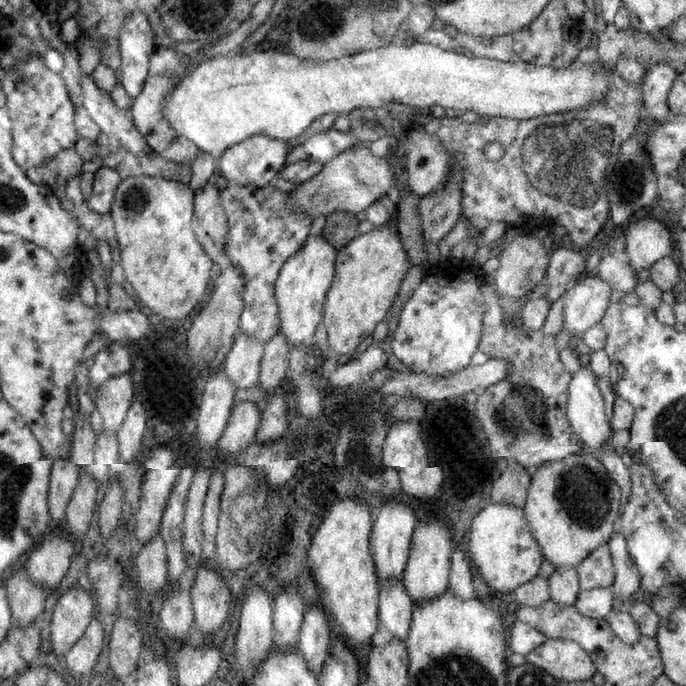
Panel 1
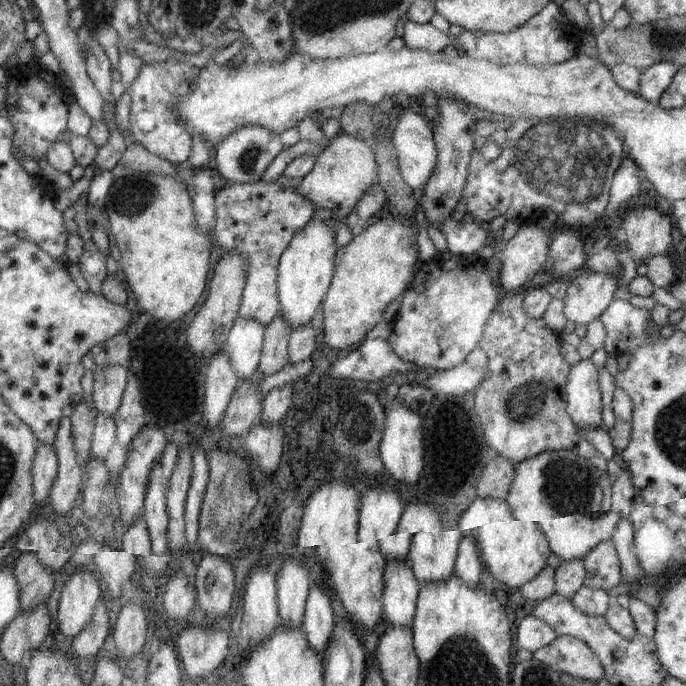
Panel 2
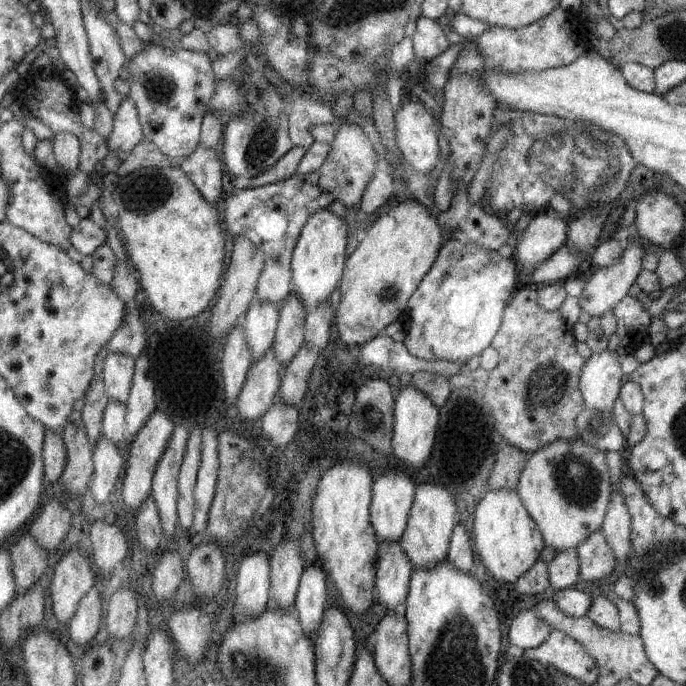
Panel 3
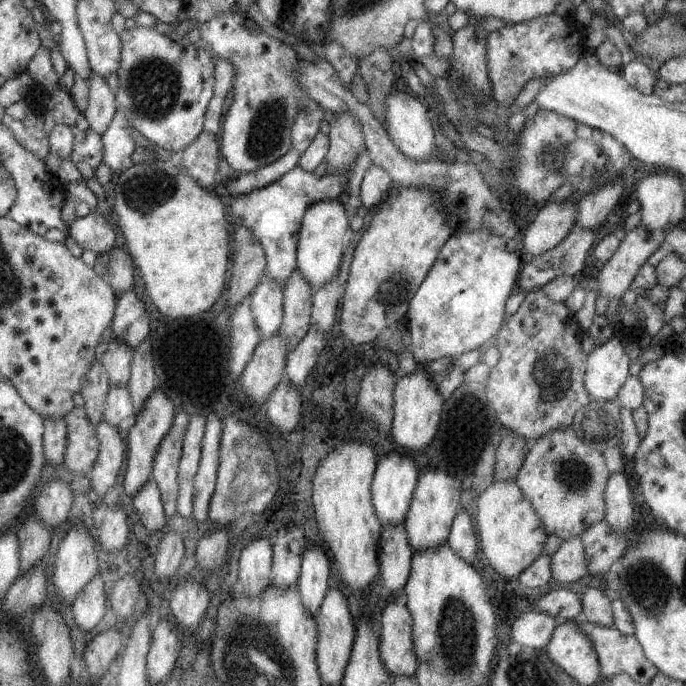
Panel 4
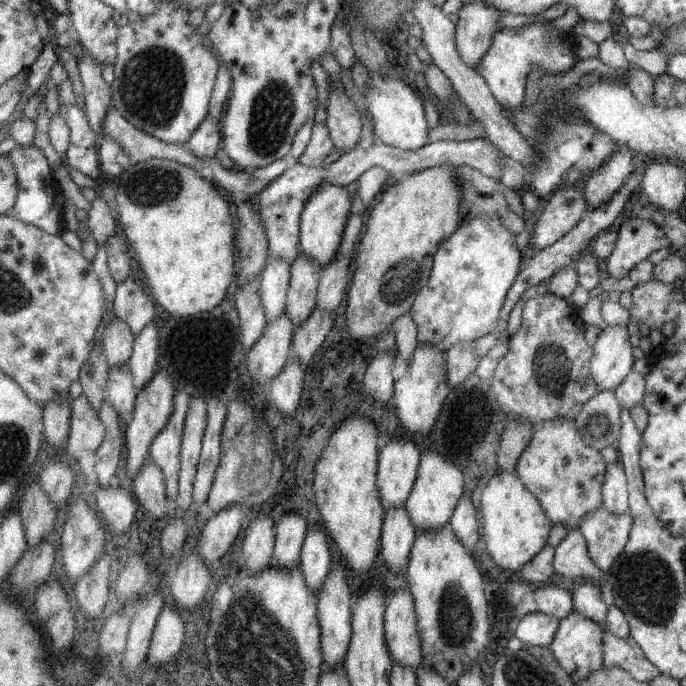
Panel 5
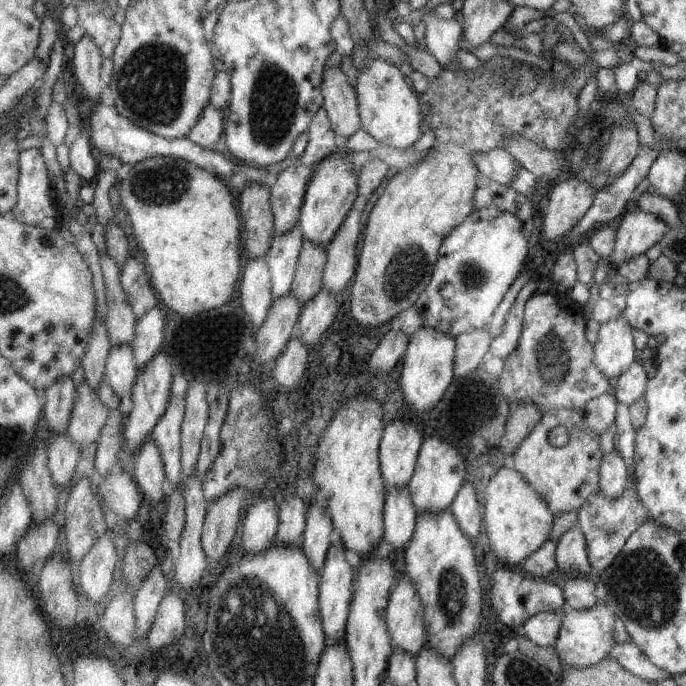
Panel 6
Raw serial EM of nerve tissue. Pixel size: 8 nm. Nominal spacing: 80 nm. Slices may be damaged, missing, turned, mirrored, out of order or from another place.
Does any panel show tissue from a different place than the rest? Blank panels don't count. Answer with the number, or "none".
none

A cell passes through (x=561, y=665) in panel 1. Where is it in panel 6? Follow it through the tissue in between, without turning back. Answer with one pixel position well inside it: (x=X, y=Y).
(x=585, y=638)

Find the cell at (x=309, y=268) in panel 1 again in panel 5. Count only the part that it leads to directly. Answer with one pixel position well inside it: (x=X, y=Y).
(x=322, y=224)

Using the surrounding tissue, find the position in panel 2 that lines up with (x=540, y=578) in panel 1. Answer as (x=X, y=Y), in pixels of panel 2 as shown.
(x=544, y=578)

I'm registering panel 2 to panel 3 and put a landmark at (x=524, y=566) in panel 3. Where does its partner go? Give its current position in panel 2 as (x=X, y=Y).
(x=534, y=566)

